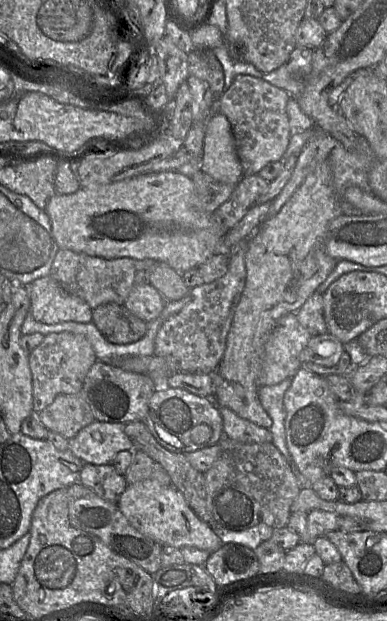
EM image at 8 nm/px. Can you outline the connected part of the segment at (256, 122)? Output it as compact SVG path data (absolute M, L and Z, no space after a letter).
M189 75L186 82L192 95L191 110L193 123L207 122L213 114L214 107L216 107L217 112L225 115L229 120L235 140L236 152L241 162L244 176L257 174L267 164L284 159L284 154L292 135L286 112L286 105L290 95L285 90L250 75L237 75L230 88L220 94L220 96L215 96L209 84L195 76Z

